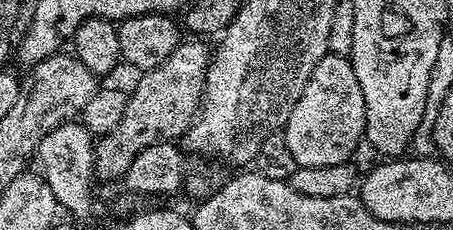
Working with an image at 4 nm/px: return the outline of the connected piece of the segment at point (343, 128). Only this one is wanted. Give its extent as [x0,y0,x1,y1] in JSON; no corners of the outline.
[283,54,367,168]

